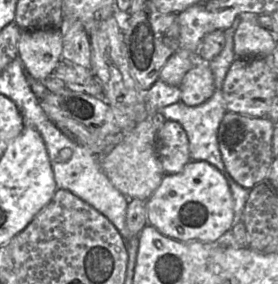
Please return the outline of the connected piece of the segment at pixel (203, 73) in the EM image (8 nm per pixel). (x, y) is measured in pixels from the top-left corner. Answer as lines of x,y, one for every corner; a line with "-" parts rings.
200,62
184,76
181,85
181,102
188,106
205,103
214,93
215,82
208,62

